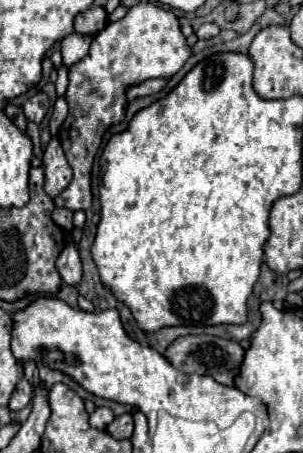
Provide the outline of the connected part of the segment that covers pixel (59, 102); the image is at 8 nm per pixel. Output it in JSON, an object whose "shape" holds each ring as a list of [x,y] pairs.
{"shape":[[[58,97],[53,105],[52,114],[49,121],[51,135],[58,136],[58,132],[68,115],[69,107],[64,97]]]}

